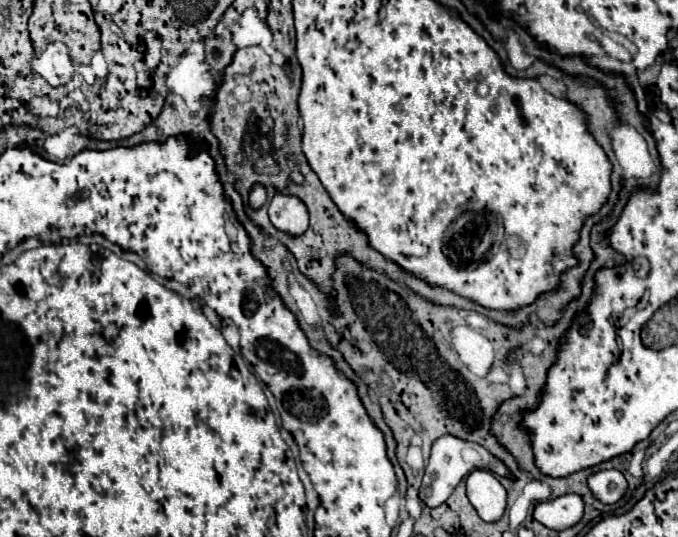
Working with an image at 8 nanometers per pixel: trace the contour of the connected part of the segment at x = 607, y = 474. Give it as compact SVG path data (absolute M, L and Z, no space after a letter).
M600 470L588 478L588 486L592 494L604 502L604 504L614 504L618 502L624 492L626 492L626 478L618 470Z

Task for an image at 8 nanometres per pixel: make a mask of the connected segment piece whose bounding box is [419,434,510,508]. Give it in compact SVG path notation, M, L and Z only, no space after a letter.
M450 434L440 436L432 444L432 452L430 452L428 464L424 468L424 480L422 480L419 497L426 502L426 506L432 506L432 508L440 506L442 502L448 500L452 490L458 486L458 482L462 478L466 478L472 470L478 470L478 468L486 468L486 470L490 470L494 474L500 474L500 476L510 476L506 466L498 458L494 458L486 448L482 448L480 444L460 440L460 438L450 436Z

